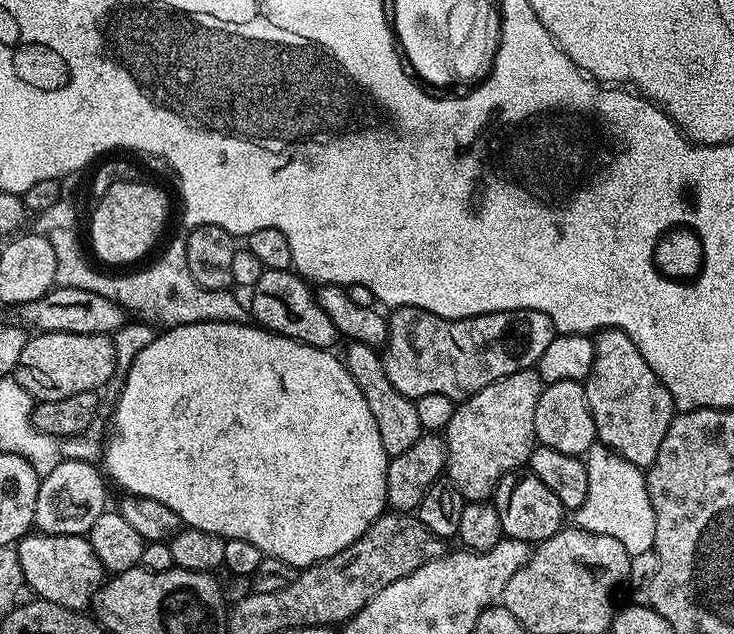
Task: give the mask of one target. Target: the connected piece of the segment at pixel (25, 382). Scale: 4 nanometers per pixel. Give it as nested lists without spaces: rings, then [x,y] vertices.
[[[40,332],[27,337],[14,376],[34,401],[70,398],[84,391],[96,392],[116,372],[116,348],[111,335]]]

